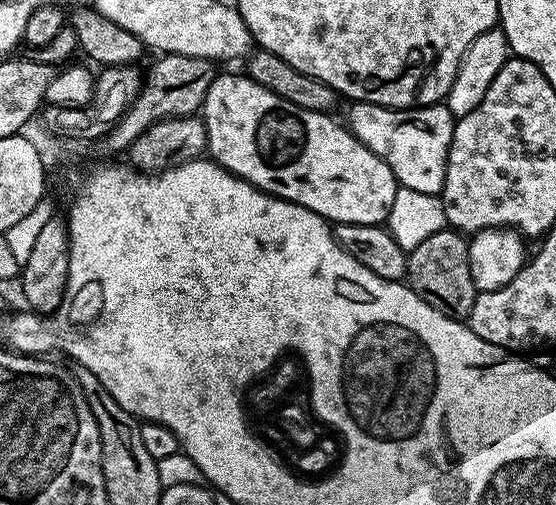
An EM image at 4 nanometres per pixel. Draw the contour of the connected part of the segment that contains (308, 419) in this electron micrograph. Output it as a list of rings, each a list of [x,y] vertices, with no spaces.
[[[299,358],[283,359],[251,384],[242,400],[247,408],[248,430],[256,438],[256,444],[270,453],[270,461],[286,469],[286,473],[305,481],[327,479],[344,458],[344,439],[314,409],[311,386],[300,387],[300,382],[306,379],[303,362]]]

